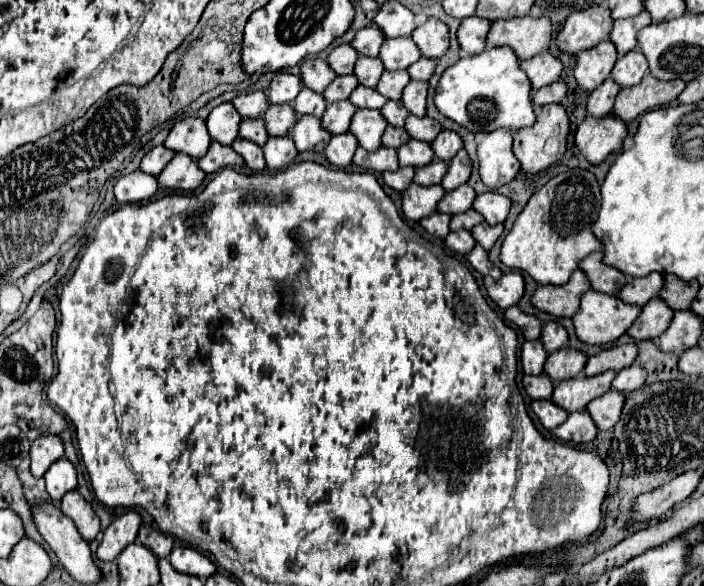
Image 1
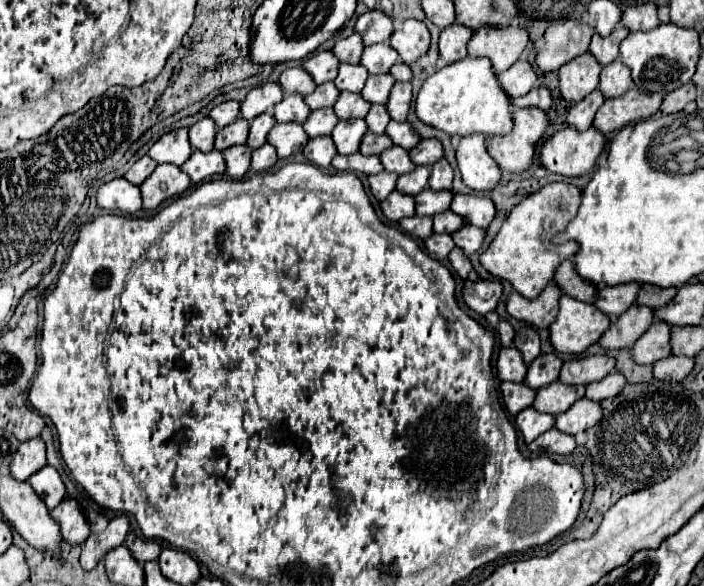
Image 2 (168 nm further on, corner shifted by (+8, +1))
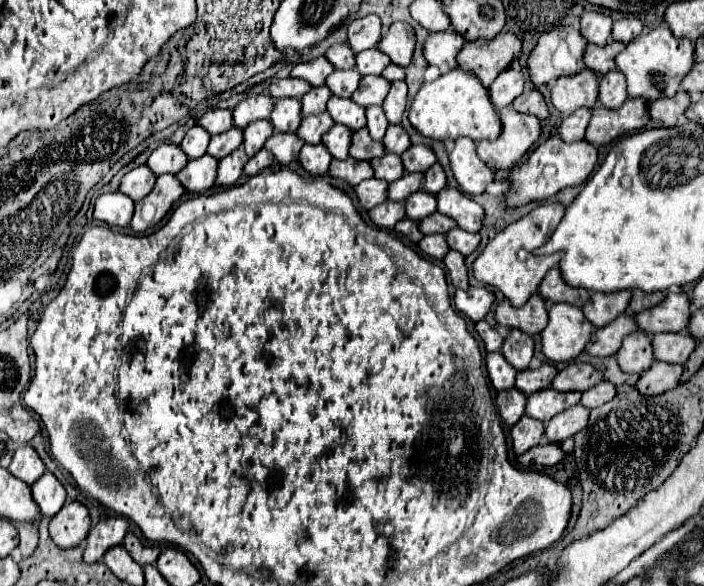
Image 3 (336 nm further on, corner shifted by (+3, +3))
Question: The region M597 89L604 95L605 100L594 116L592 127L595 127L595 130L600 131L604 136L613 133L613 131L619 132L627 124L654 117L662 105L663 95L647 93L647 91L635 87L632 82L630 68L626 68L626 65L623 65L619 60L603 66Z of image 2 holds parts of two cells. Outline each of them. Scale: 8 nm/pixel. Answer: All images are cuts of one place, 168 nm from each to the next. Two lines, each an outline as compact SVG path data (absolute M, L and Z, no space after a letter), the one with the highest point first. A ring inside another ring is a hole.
M619 60L609 63L602 68L597 88L605 99L614 99L633 88L630 68L626 68Z
M633 86L620 97L605 99L594 116L592 127L604 136L613 131L619 132L627 124L654 117L662 100L660 93L647 93Z

